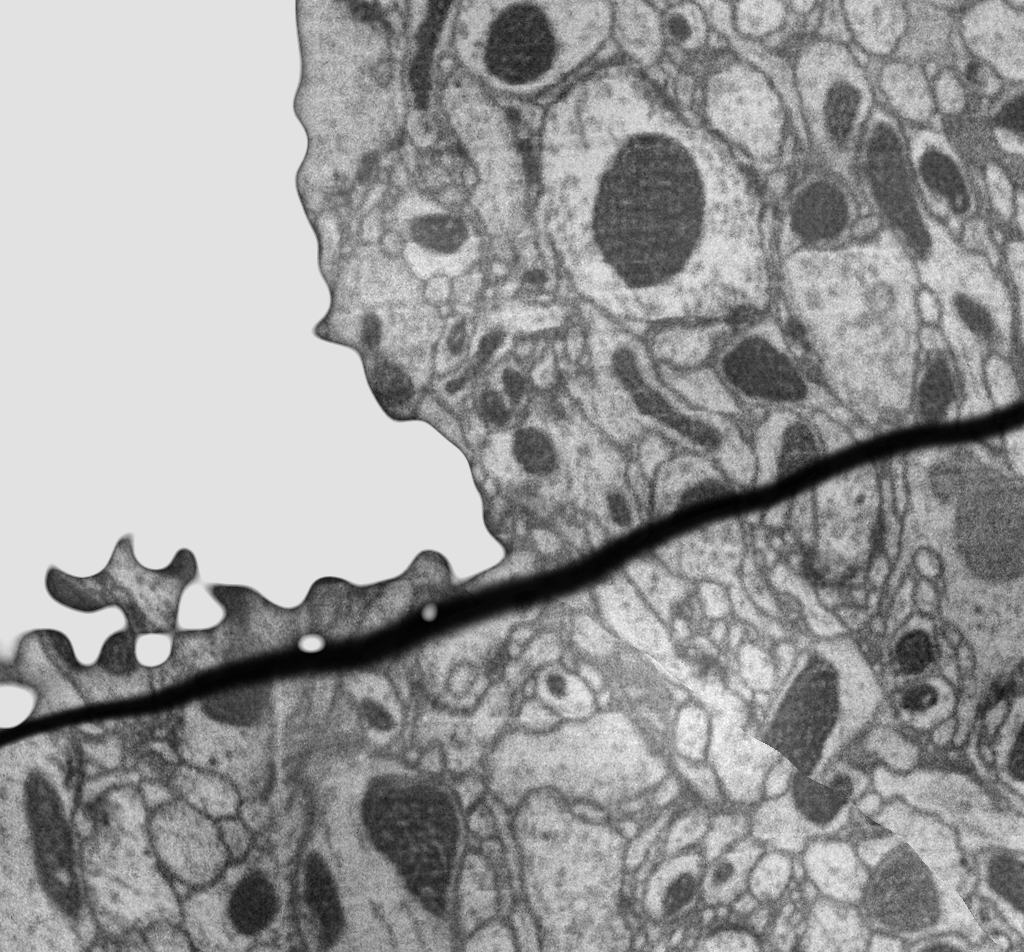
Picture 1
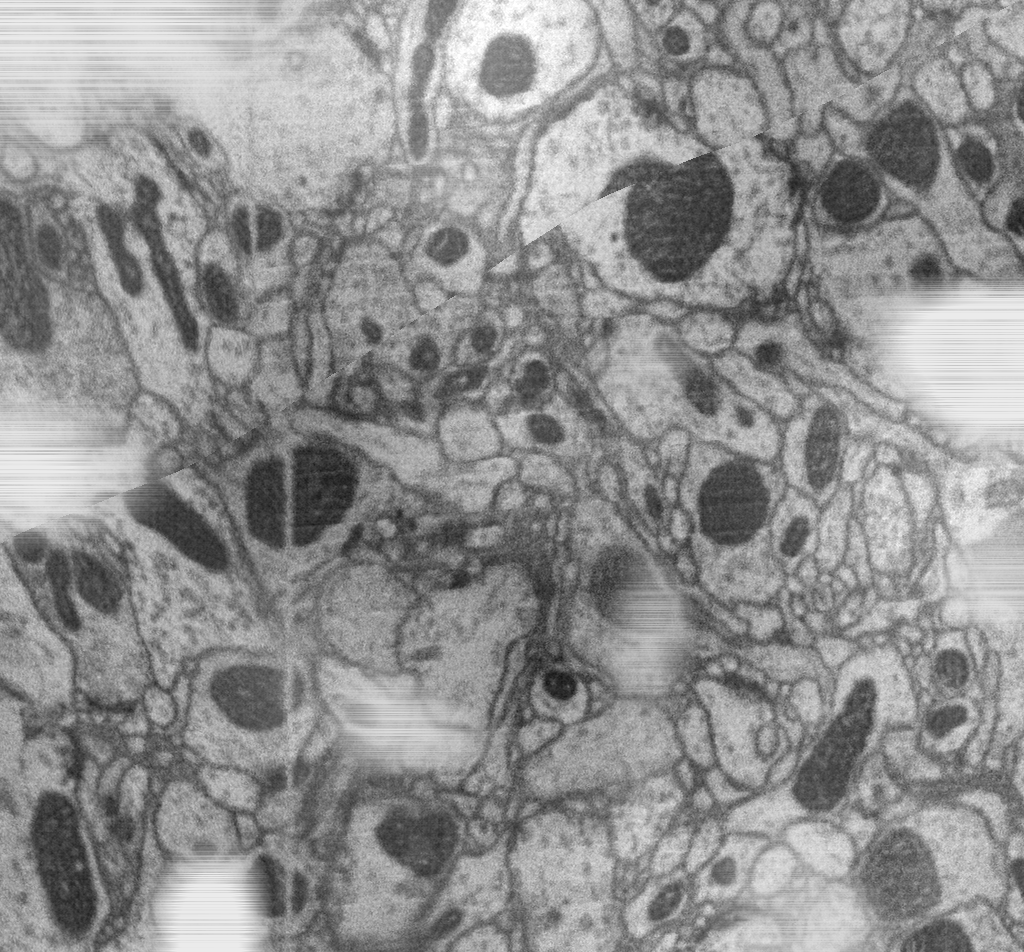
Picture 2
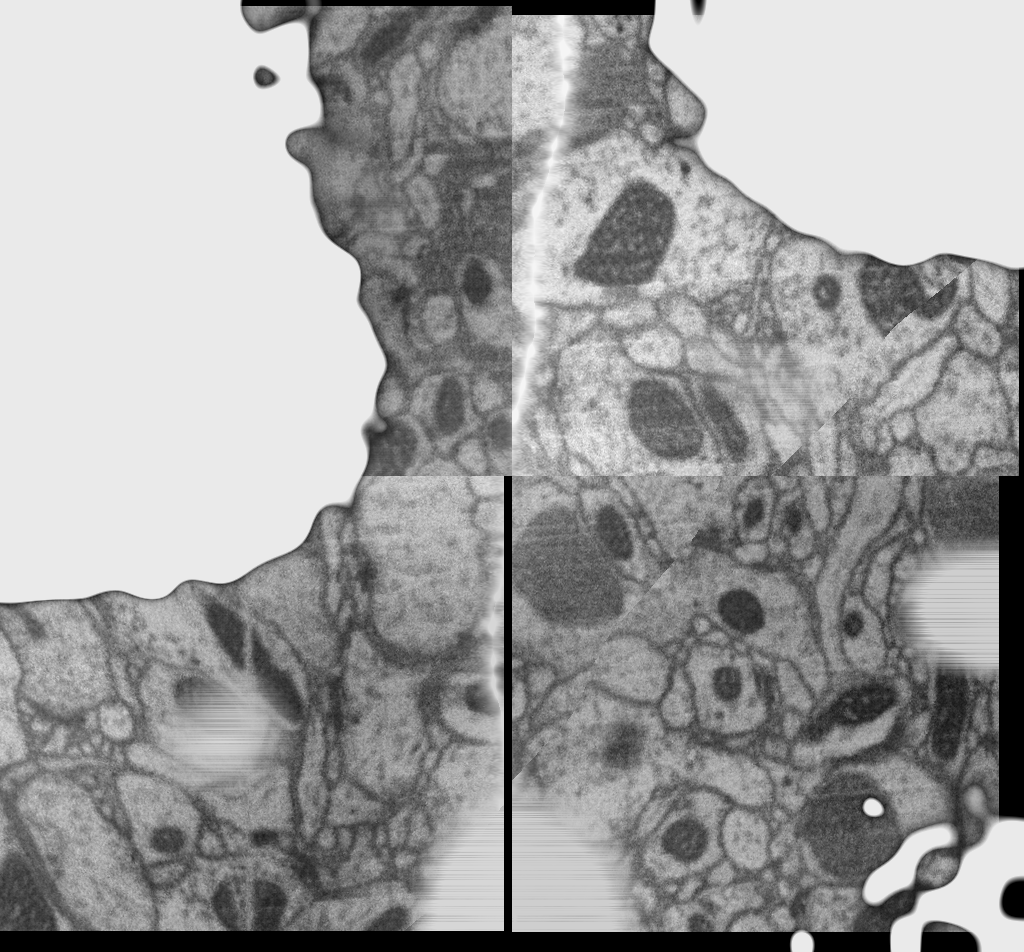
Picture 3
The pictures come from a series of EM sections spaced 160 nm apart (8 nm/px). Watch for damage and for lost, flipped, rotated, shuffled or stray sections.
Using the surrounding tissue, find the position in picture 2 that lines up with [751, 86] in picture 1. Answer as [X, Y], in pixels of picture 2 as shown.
[749, 103]

